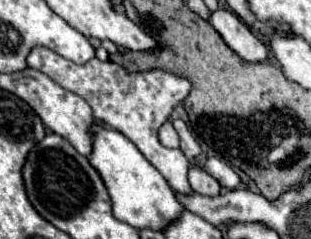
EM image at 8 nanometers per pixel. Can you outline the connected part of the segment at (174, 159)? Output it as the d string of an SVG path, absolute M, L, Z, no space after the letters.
M38 47L28 55L28 67L38 69L52 77L60 87L80 95L90 107L96 119L104 121L108 127L126 135L138 151L164 175L168 185L180 195L192 195L192 187L188 183L188 159L180 149L166 149L158 141L158 129L164 121L168 121L172 109L184 101L190 93L190 81L184 77L176 77L162 69L146 71L146 73L128 73L120 65L112 61L92 59L86 65L76 65L50 49Z

